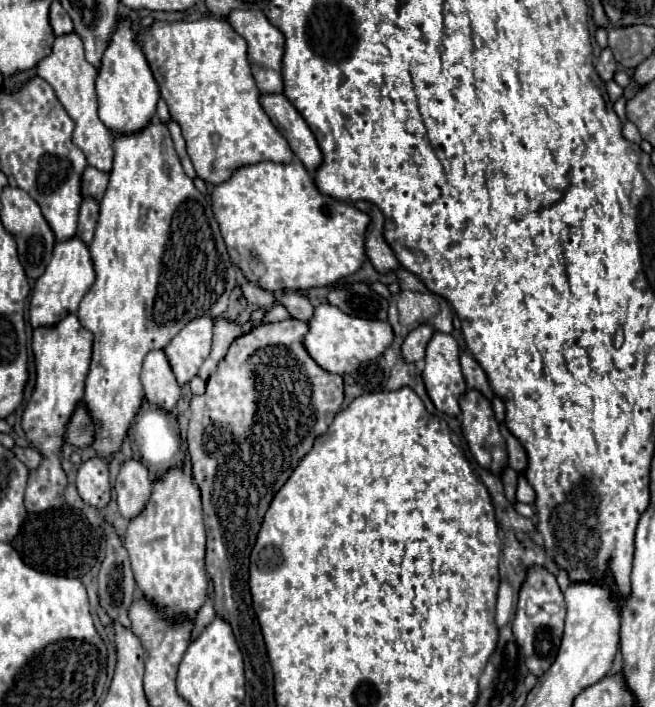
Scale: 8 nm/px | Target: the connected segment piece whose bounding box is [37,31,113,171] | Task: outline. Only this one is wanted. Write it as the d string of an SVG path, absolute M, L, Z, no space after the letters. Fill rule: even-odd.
M75 31L55 37L55 41L51 45L51 53L37 63L37 75L43 77L53 87L57 99L61 101L61 105L65 107L69 117L75 121L73 143L85 153L89 165L97 167L99 171L111 171L111 163L113 163L111 141L113 141L113 133L103 125L103 121L97 115L95 67L85 59L81 37Z

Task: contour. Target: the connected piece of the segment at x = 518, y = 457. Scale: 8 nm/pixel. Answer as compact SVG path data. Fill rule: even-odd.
M505 431L503 439L505 439L505 443L507 443L509 467L515 469L515 471L525 471L525 465L527 465L527 453L525 453L523 445L521 445L509 431Z

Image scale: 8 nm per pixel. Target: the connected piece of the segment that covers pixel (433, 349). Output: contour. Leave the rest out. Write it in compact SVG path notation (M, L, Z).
M433 333L423 369L425 389L437 407L447 415L459 415L459 385L461 393L467 389L461 367L459 367L459 345L447 333Z

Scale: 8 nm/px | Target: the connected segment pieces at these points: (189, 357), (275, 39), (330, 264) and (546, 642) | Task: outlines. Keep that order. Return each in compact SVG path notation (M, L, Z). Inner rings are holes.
M197 317L189 321L165 347L165 355L179 385L189 383L211 351L211 317Z
M235 9L229 13L229 23L233 29L247 41L247 55L251 63L253 77L257 81L259 93L261 95L273 95L273 93L283 93L283 75L281 75L281 61L283 61L283 51L285 51L285 37L283 33L269 23L263 11L249 11L249 9Z
M299 159L287 165L275 165L271 161L263 161L257 165L249 165L233 173L233 177L215 187L213 197L213 213L219 221L219 229L227 243L227 251L231 261L243 269L245 277L267 289L267 291L285 291L285 289L311 289L311 287L327 287L337 283L343 277L357 273L367 261L365 255L365 235L371 223L369 215L345 205L333 197L323 195L315 179L307 173L305 165Z
M539 567L529 569L527 579L519 591L519 605L513 619L513 633L525 653L525 665L535 677L543 675L557 657L559 651L557 647L561 645L561 635L563 635L563 619L565 619L565 601L563 593L557 587L555 577ZM527 605L539 605L539 611L535 615L529 615Z

